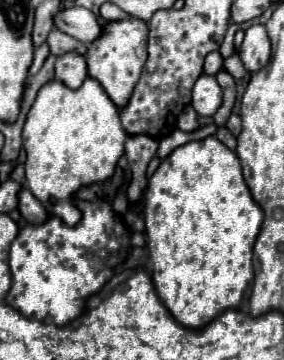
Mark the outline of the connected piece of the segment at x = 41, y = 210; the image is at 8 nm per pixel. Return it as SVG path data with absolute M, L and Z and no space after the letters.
M23 186L23 188L19 190L17 202L19 202L17 208L19 208L21 216L23 216L27 222L31 222L31 224L41 224L41 222L47 220L47 210L45 210L45 206L31 194L29 188Z

